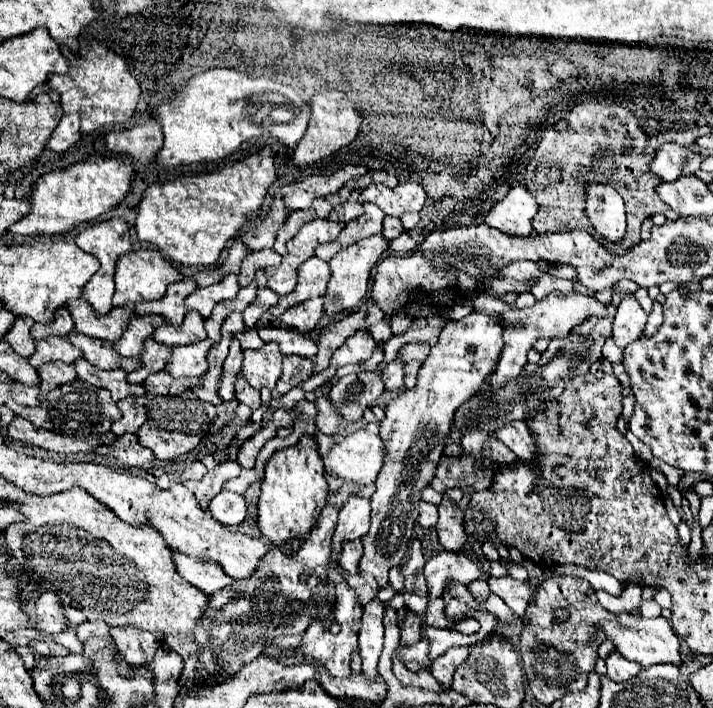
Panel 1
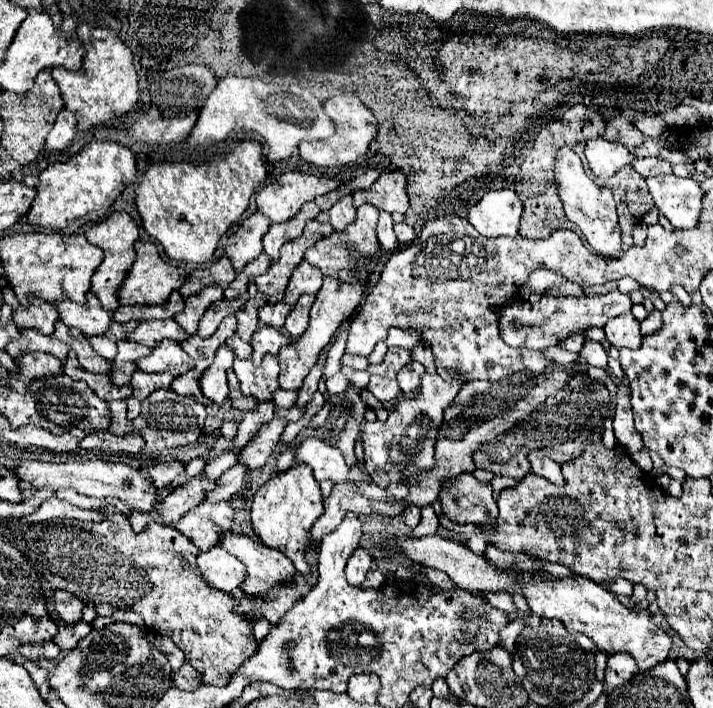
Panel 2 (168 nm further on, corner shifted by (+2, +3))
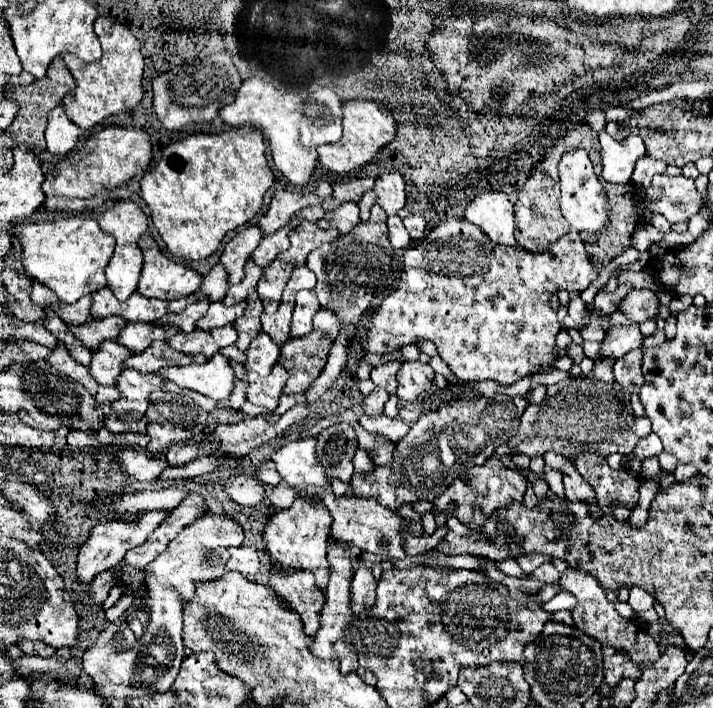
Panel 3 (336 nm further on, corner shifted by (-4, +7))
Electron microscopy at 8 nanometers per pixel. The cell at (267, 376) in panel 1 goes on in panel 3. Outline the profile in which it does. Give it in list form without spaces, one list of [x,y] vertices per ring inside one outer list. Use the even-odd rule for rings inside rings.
[[[277,363],[271,371],[271,375],[261,377],[257,373],[249,373],[249,389],[247,389],[247,401],[253,405],[261,405],[267,409],[267,413],[273,413],[279,405],[279,397],[283,393],[287,379],[287,371]]]

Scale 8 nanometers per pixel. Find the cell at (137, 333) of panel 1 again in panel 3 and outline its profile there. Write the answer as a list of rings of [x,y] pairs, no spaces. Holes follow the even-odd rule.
[[[105,317],[105,319],[97,319],[97,321],[93,319],[91,323],[85,323],[81,327],[71,325],[71,331],[73,331],[75,339],[79,339],[87,349],[95,351],[101,341],[117,339],[119,325],[117,325],[117,317]]]

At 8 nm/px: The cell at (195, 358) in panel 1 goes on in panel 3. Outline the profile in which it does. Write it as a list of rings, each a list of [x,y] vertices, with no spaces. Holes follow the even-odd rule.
[[[155,341],[143,353],[125,359],[125,367],[133,367],[141,373],[157,373],[161,367],[183,367],[199,361],[201,359],[197,355],[183,355],[173,351],[167,341]]]

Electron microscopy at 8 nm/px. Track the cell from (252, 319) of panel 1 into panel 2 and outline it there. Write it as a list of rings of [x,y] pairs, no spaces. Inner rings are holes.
[[[243,307],[243,309],[239,309],[235,315],[237,315],[237,321],[239,321],[239,325],[237,325],[237,335],[239,335],[243,341],[249,341],[251,335],[253,335],[253,331],[257,329],[257,323],[259,323],[259,319],[257,319],[257,309],[255,309],[255,307],[253,307],[253,309]]]

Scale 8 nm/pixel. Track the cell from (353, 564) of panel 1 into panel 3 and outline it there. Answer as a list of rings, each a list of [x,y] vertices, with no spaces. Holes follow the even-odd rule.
[[[359,567],[351,581],[351,609],[355,613],[361,613],[361,611],[373,607],[375,589],[377,589],[377,581],[375,581],[371,569]]]

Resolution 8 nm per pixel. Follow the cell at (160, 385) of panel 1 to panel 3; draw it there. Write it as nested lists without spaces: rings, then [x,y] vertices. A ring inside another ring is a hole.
[[[123,369],[123,373],[117,379],[117,389],[121,397],[111,403],[113,411],[125,413],[125,411],[147,411],[147,399],[155,389],[161,389],[163,377],[159,375],[141,375],[137,369]]]

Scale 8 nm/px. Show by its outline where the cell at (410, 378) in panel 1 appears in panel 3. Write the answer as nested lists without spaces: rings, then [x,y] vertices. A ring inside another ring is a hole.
[[[405,361],[397,373],[397,395],[403,401],[419,401],[425,393],[429,393],[433,385],[435,371],[429,363],[421,361]]]

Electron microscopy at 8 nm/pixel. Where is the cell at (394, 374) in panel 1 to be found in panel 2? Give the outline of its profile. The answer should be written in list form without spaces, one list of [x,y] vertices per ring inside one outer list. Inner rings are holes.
[[[371,375],[371,381],[367,385],[367,389],[379,399],[379,401],[391,401],[395,399],[401,391],[399,391],[399,383],[397,379],[387,379],[387,377],[379,377],[379,375]]]

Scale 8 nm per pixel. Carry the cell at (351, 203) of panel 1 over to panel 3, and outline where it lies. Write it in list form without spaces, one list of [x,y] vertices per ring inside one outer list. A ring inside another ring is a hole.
[[[351,201],[349,203],[343,203],[339,209],[335,209],[331,213],[325,213],[325,219],[341,235],[347,235],[359,223],[359,207],[357,207],[357,203],[351,203]]]

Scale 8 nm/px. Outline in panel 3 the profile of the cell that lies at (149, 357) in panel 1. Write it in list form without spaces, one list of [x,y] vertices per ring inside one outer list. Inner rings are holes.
[[[115,341],[101,343],[101,347],[97,351],[93,351],[93,359],[91,359],[91,365],[89,365],[89,371],[91,371],[93,379],[99,385],[113,387],[117,377],[123,371],[123,361],[129,355],[131,355],[131,351],[127,351],[125,347],[121,347]]]

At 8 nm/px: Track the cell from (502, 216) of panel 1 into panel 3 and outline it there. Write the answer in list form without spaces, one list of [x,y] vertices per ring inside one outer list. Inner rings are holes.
[[[483,193],[469,201],[463,215],[469,223],[475,223],[485,237],[501,245],[517,245],[513,237],[513,203],[507,193]]]

